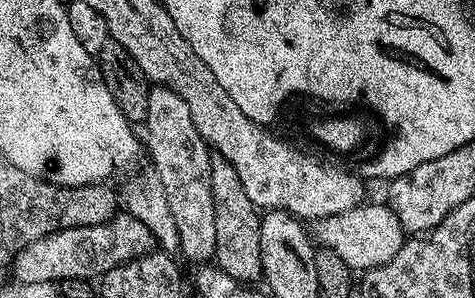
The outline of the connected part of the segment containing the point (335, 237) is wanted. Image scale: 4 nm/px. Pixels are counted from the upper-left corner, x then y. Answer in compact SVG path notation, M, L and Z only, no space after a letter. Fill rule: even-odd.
M370 203L359 204L344 216L317 221L312 228L313 239L321 247L336 250L336 254L340 254L340 258L344 258L344 262L348 262L348 266L355 270L375 268L384 266L384 262L392 262L392 258L400 254L402 245L408 239L408 233L402 229L400 218L390 209L389 203Z

